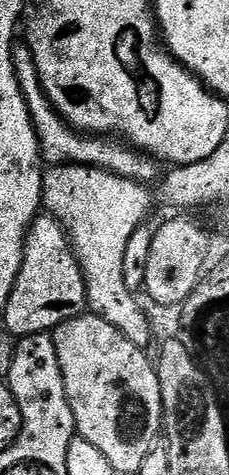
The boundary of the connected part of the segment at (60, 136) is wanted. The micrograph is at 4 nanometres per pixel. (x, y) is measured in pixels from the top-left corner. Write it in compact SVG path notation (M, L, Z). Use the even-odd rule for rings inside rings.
M24 46L17 51L17 75L21 78L20 89L28 101L28 109L32 120L35 122L35 130L40 138L40 157L49 167L60 167L63 164L86 165L93 168L106 169L128 180L136 180L140 183L151 183L156 174L157 163L151 157L132 149L129 145L114 138L83 136L69 127L63 119L53 110L52 104L45 98L41 88L37 68L34 66L32 53Z

